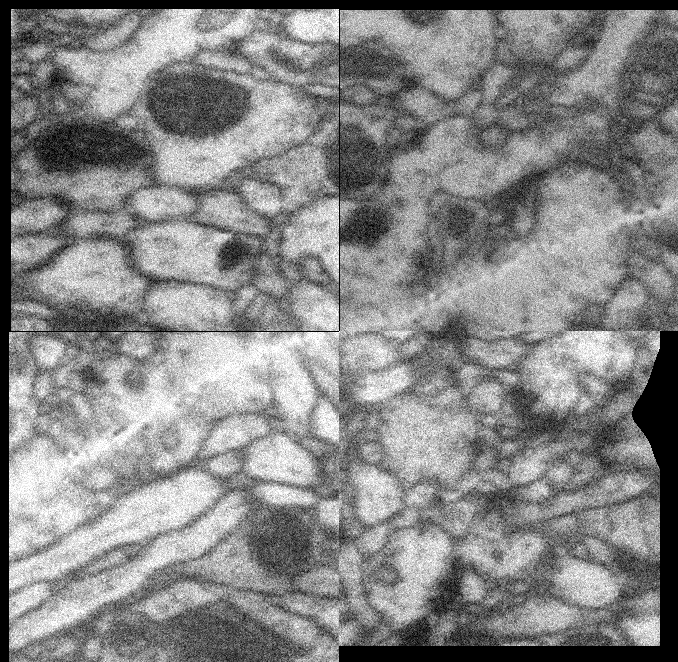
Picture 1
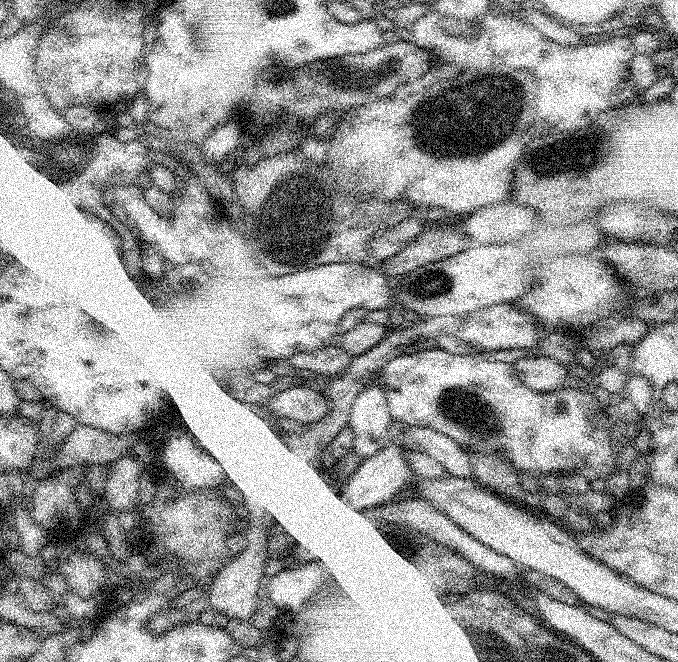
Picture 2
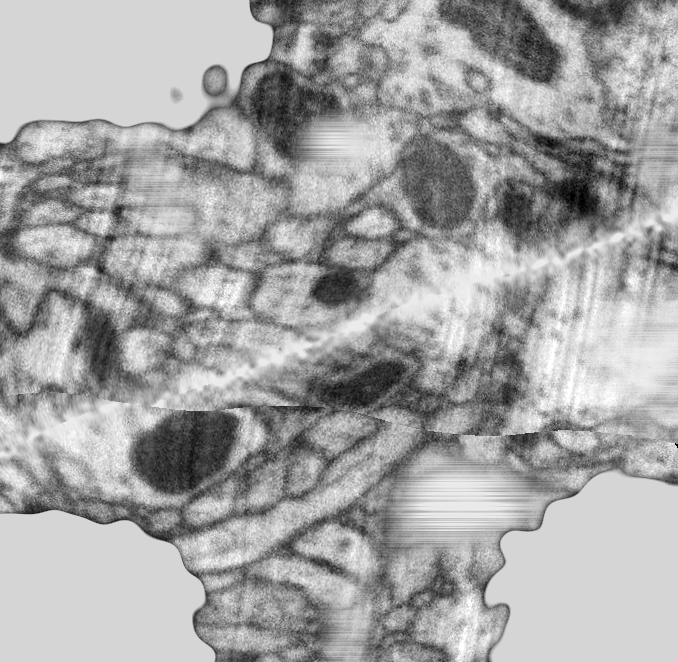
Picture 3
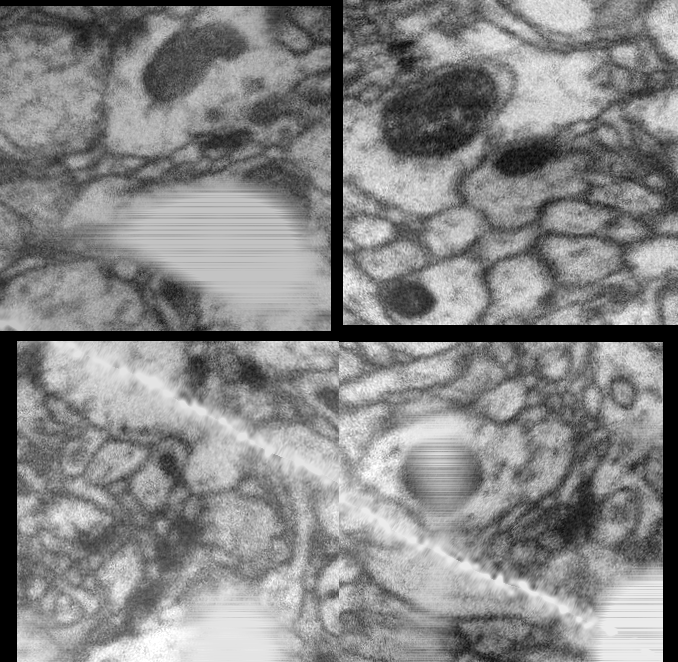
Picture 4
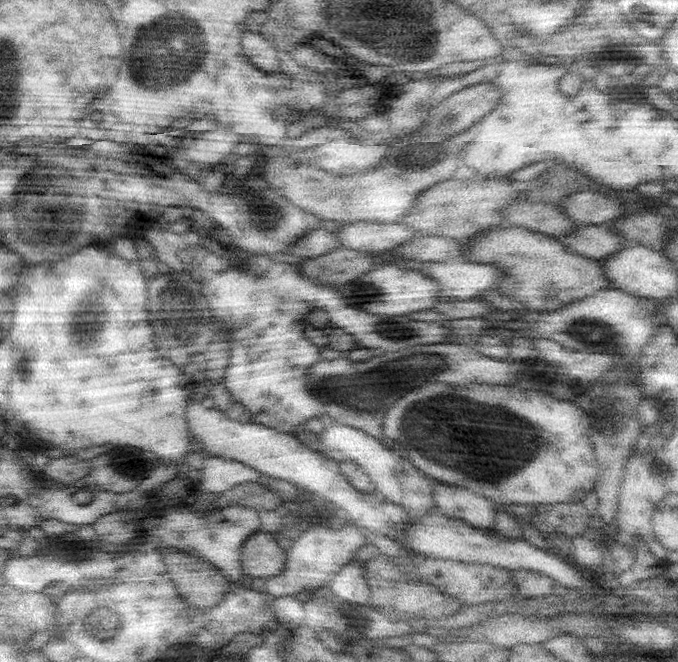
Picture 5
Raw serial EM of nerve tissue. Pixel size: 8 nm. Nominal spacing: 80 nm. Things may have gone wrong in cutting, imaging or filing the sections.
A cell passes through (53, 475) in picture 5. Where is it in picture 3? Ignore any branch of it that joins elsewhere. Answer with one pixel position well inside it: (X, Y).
(580, 437)

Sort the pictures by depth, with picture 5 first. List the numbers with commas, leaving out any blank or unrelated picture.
5, 3, 4, 2, 1

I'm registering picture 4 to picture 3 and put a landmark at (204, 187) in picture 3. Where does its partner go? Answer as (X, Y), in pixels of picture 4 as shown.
(527, 173)

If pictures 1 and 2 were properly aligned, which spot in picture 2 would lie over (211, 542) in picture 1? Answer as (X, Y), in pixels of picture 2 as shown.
(465, 557)

